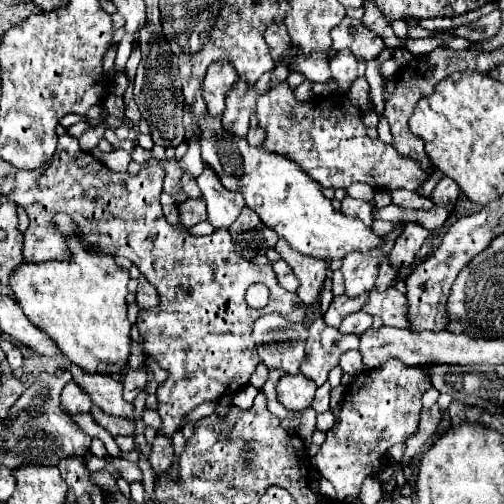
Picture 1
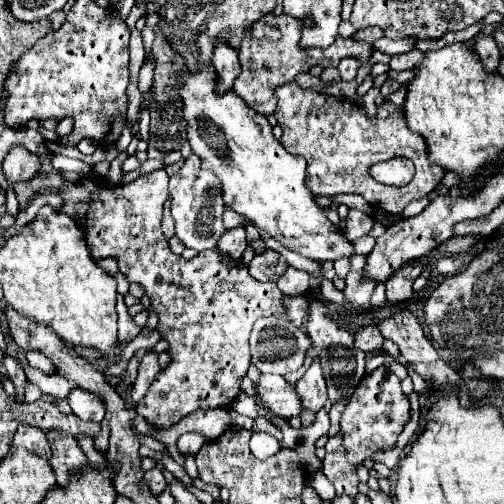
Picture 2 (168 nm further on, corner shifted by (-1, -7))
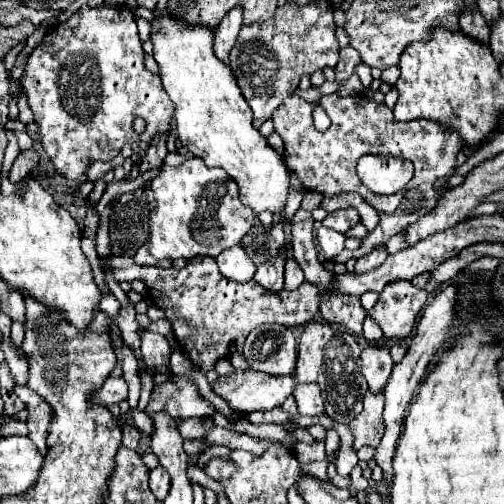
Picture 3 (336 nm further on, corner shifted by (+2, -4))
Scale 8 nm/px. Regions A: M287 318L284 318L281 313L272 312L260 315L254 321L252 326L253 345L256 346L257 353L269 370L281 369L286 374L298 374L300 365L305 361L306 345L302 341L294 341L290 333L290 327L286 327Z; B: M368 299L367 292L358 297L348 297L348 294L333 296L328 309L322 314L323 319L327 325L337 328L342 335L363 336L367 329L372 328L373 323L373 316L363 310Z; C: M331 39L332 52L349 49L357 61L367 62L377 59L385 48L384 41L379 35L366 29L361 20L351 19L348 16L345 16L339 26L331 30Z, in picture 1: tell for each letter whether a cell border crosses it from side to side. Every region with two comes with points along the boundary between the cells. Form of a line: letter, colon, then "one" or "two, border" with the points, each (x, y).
A: one
B: two, border (362, 310), (349, 314), (337, 327)
C: one

